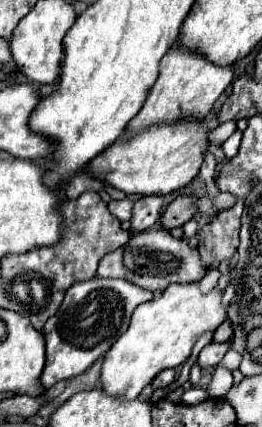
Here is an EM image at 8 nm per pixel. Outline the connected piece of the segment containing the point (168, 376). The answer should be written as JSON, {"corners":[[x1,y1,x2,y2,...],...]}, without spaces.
{"corners":[[166,369,166,371,162,371,162,375,156,375,156,377,154,377,152,387,154,387,154,389,158,389,158,387,168,387,174,379,176,379,174,369]]}

